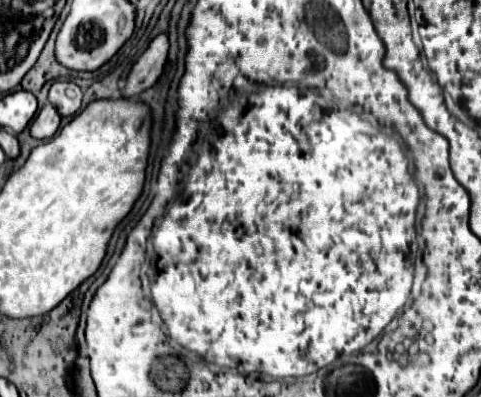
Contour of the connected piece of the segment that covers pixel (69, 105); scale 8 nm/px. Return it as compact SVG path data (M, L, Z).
M55 81L49 91L49 101L57 107L59 115L75 115L81 107L83 93L71 81Z

